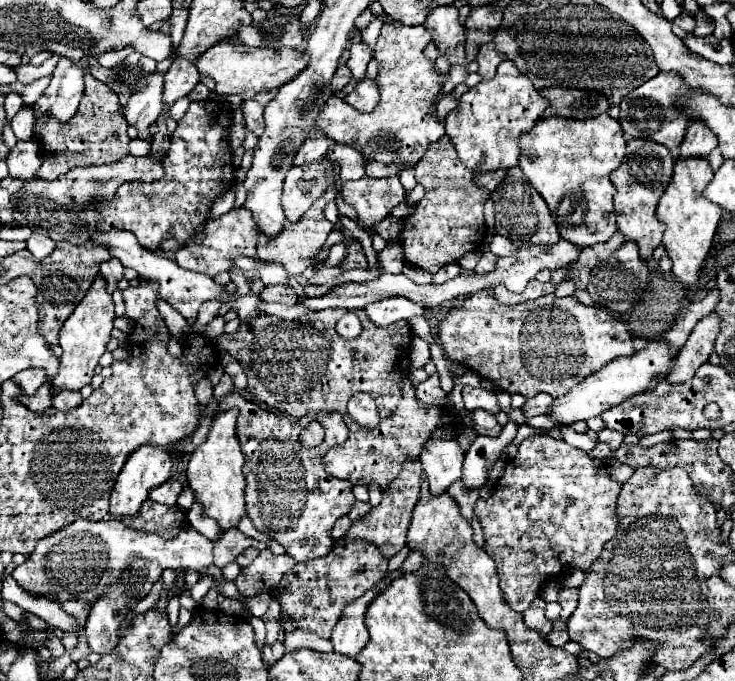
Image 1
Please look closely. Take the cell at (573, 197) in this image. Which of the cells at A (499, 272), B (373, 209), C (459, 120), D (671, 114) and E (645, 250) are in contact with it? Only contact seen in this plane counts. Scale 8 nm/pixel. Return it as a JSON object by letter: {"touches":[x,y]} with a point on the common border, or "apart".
{"A":{"touches":[571,242]},"B":"apart","C":{"touches":[520,137]},"D":{"touches":[622,130]},"E":{"touches":[614,186]}}

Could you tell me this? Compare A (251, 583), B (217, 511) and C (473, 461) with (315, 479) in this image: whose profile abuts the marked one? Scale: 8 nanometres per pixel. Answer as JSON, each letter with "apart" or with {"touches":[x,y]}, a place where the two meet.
{"A":{"touches":[291,556]},"B":{"touches":[242,452]},"C":"apart"}

